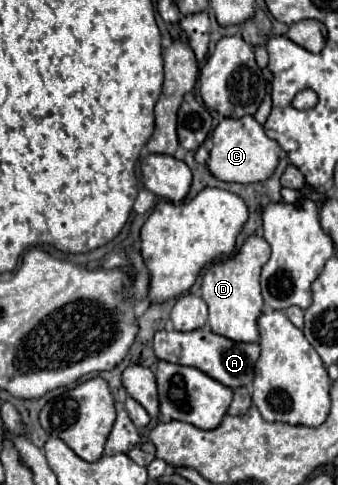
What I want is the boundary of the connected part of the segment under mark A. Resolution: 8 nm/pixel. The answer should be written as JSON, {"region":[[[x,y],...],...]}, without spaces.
{"region":[[[197,329],[191,333],[181,333],[181,331],[157,331],[155,333],[155,343],[153,343],[155,355],[163,361],[179,363],[179,365],[191,365],[195,369],[203,369],[211,379],[227,385],[229,389],[239,389],[247,387],[253,383],[255,377],[255,363],[259,359],[259,343],[237,343],[227,337],[215,335],[209,329]]]}

